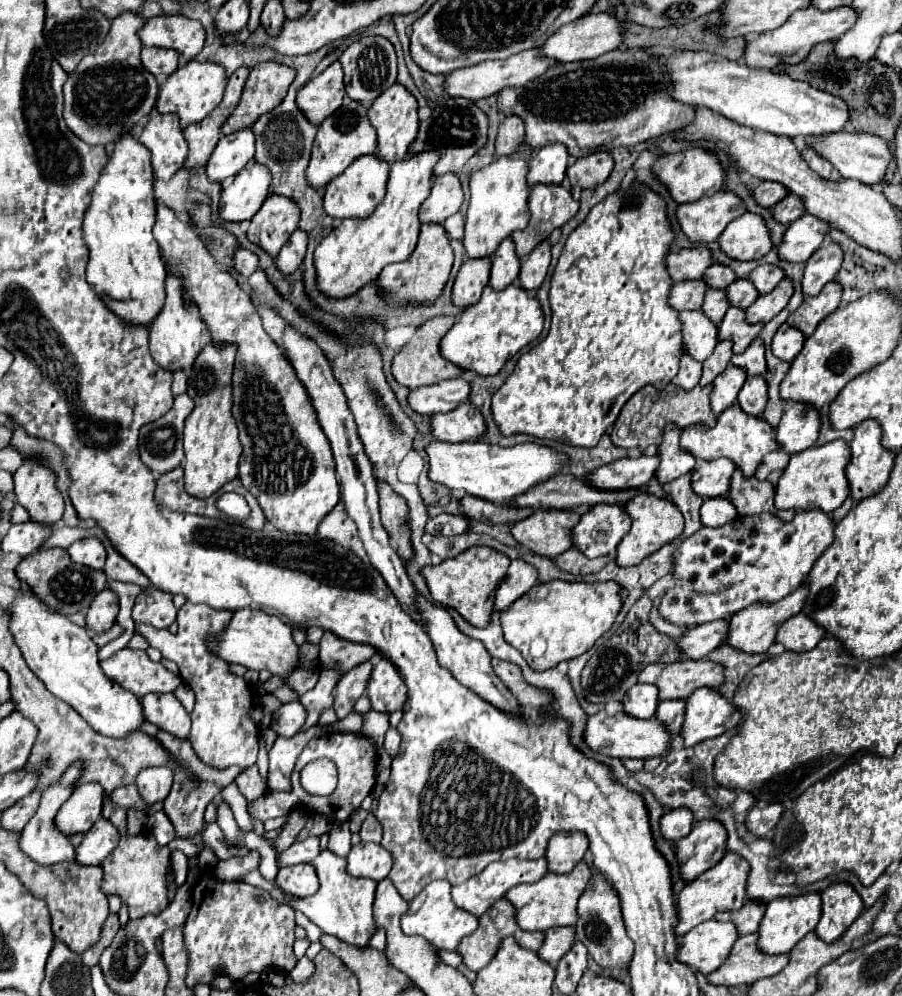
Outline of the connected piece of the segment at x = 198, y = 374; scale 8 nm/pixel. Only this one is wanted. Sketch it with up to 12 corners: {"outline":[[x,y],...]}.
{"outline":[[208,344],[186,372],[182,433],[186,492],[238,474],[236,346]]}

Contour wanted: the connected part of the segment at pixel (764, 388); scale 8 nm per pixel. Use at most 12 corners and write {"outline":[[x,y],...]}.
{"outline":[[762,376],[746,378],[736,398],[750,416],[760,416],[768,400]]}

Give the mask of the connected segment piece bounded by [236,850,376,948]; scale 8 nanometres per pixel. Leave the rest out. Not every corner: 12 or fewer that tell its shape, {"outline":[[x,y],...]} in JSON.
{"outline":[[324,850],[318,892],[296,900],[258,870],[236,882],[266,888],[324,934],[366,948],[376,922],[376,882],[346,874]]}

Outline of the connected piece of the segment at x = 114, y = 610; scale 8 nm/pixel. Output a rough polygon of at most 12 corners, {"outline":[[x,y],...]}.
{"outline":[[110,588],[96,594],[86,622],[92,632],[116,622],[118,596]]}

